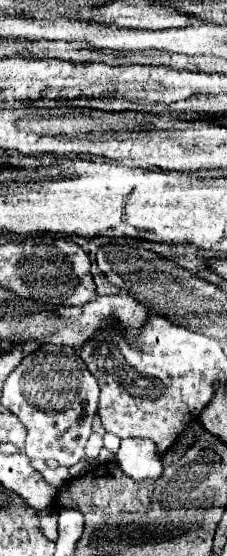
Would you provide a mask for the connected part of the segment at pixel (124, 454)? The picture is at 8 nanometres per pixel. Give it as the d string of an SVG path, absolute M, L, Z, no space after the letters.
M123 439L117 453L117 463L121 471L137 483L157 481L163 473L163 465L159 451L155 449L157 447L151 439Z

